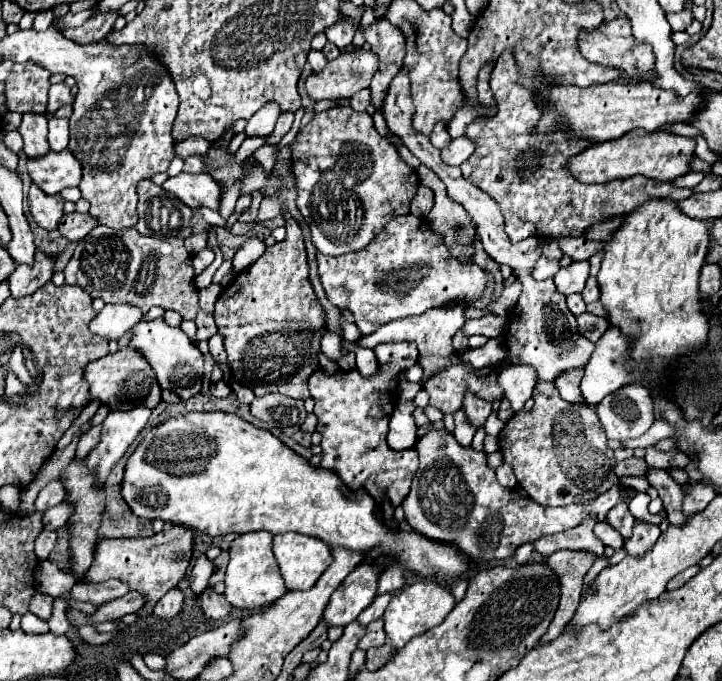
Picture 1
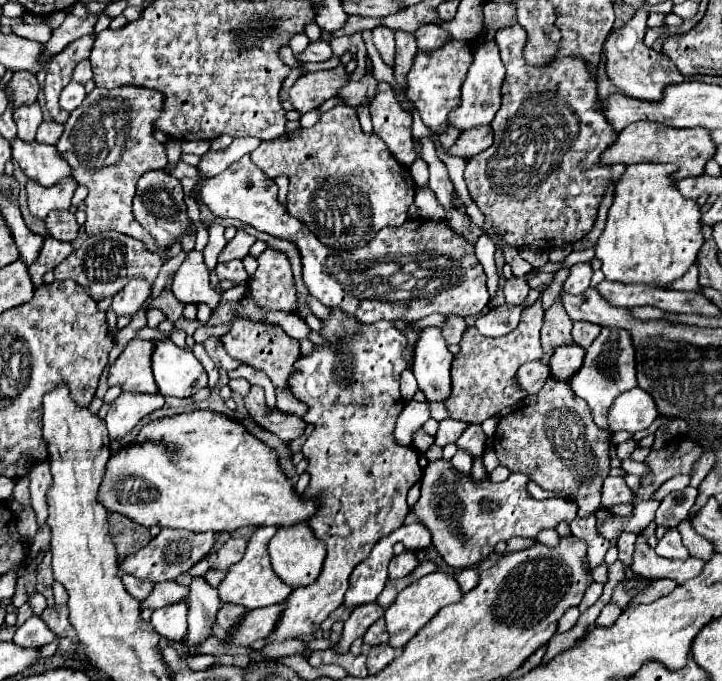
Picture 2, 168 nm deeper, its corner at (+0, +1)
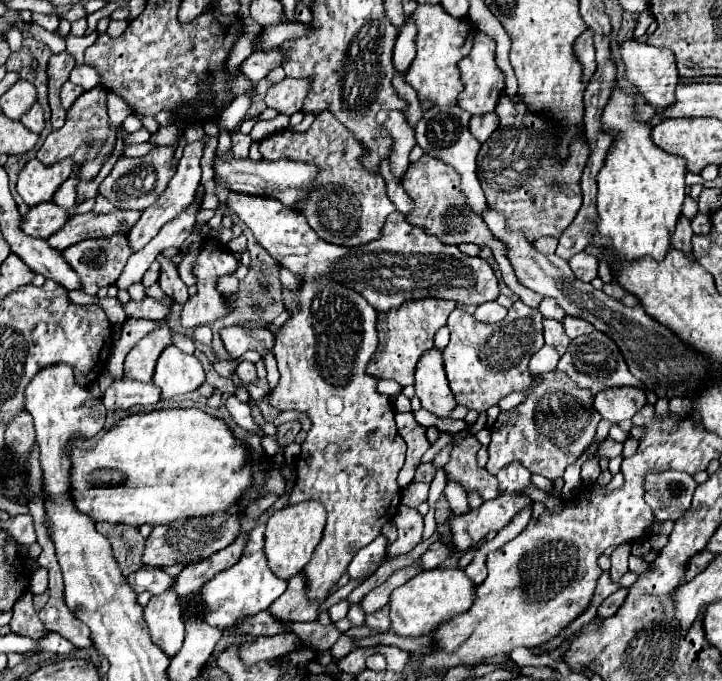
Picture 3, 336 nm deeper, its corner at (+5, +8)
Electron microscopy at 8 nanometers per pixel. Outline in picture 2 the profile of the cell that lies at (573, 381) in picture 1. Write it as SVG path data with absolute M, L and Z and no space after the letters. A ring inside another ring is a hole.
M575 343L555 349L549 361L553 377L557 377L559 381L569 381L569 377L579 371L579 365L583 363L583 355L585 355L585 349L581 349Z

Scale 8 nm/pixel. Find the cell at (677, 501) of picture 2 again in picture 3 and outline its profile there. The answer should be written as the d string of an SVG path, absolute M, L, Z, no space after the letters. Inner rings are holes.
M662 472L662 474L650 474L650 478L646 478L646 502L648 506L654 510L656 520L678 520L688 508L690 508L690 500L692 494L696 490L696 480L686 474L686 472Z

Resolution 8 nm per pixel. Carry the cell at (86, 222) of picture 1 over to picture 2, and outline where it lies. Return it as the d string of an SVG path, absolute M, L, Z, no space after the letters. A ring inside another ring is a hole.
M51 211L45 217L47 233L57 241L75 241L79 225L71 211Z

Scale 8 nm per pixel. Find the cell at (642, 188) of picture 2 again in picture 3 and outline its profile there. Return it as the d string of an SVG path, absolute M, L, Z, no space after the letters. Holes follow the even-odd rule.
M614 86L602 124L618 138L612 154L608 154L598 172L598 234L608 238L612 248L626 260L634 262L644 256L664 260L672 248L672 232L682 218L682 202L686 196L684 174L686 162L680 156L666 154L650 140L650 128L632 118L632 98Z

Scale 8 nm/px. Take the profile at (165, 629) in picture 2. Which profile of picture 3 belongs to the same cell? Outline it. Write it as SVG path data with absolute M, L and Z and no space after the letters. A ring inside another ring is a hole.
M170 590L152 596L144 608L144 618L150 628L154 644L158 644L166 656L174 656L184 642L184 622L182 622L182 604L178 596Z

